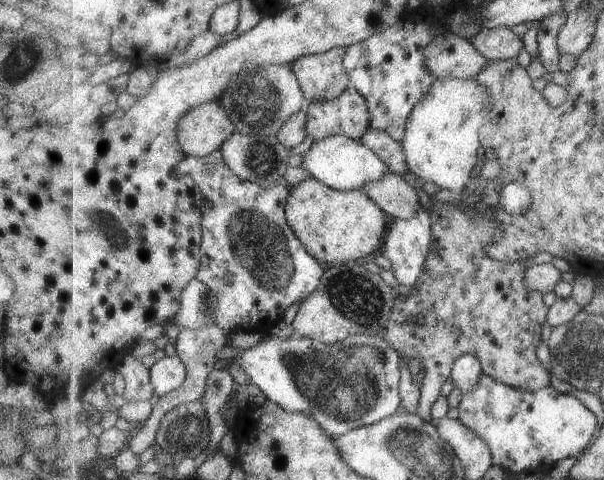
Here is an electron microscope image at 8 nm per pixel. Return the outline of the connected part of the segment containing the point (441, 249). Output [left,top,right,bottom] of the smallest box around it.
[378,200,552,421]

